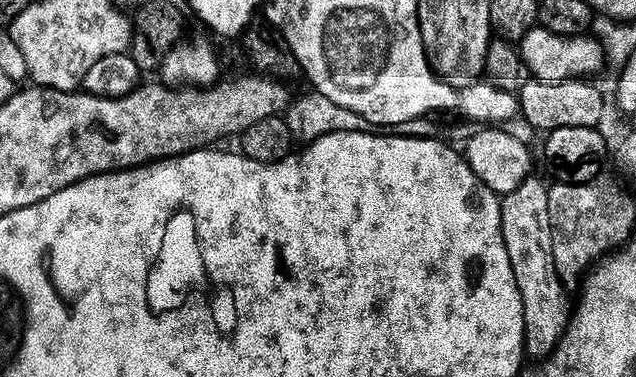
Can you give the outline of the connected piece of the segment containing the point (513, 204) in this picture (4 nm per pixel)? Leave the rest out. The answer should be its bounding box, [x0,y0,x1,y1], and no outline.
[501,174,571,357]

